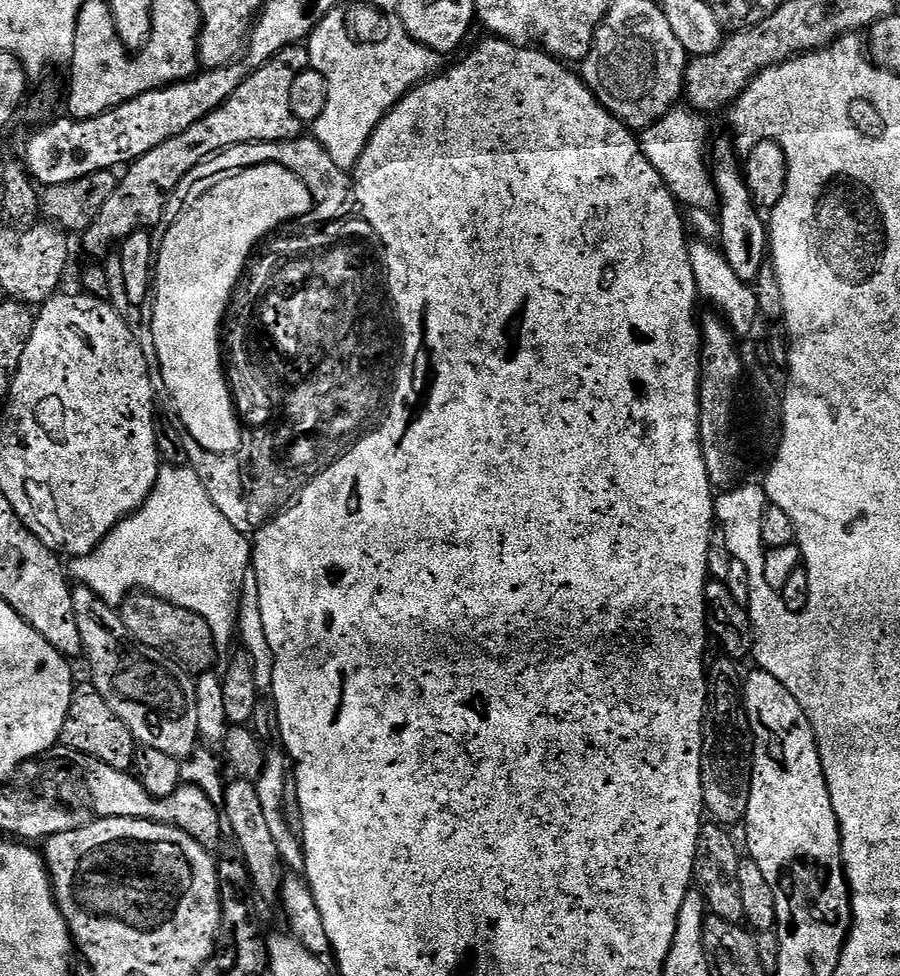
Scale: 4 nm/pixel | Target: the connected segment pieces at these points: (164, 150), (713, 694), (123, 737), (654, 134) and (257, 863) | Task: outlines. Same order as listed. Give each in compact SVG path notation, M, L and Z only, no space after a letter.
M307 47L282 49L270 62L252 71L221 108L206 114L202 122L194 122L190 130L182 130L182 134L170 138L170 142L154 146L150 154L142 154L142 158L127 165L125 172L128 173L117 179L114 194L110 194L106 206L98 210L92 225L82 233L85 250L92 258L104 258L111 244L119 245L124 237L135 232L155 229L155 224L163 221L168 200L173 190L180 187L182 178L186 178L194 166L221 150L239 144L295 140L301 135L302 123L290 108L290 89L294 78L309 68Z
M731 658L711 661L708 673L708 711L713 724L704 733L706 750L702 754L702 786L704 787L704 807L707 815L721 826L739 825L743 821L752 789L752 727L744 709L744 690L742 687L741 665Z
M91 683L77 687L72 693L70 710L66 714L64 729L60 735L60 744L65 749L81 752L90 758L98 758L98 762L106 762L106 766L114 766L114 770L129 771L135 765L138 753L138 743L133 738L130 730L106 706L106 698L98 694Z
M691 110L667 112L639 133L640 149L650 158L650 166L662 174L662 182L670 190L677 203L685 209L692 207L713 211L718 201L718 192L713 173L708 163L708 124L703 115Z
M233 779L233 784L229 783L224 790L224 801L222 803L222 816L226 821L226 828L232 831L232 836L236 839L238 855L243 860L248 877L252 880L252 890L257 897L260 896L268 904L275 905L280 899L280 883L286 875L285 867L280 859L277 843L274 842L273 835L270 834L269 825L266 823L265 813L262 810L261 799L258 798L258 790L255 783L250 780Z

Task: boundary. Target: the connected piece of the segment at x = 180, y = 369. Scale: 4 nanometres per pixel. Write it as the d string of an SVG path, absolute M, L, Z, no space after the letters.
M277 164L260 165L226 176L207 189L196 202L196 208L189 212L187 209L176 217L173 224L167 225L168 233L165 234L164 241L159 241L158 244L154 261L154 299L151 301L152 348L160 363L164 388L172 395L172 404L180 415L178 425L184 437L191 438L204 454L226 458L236 450L238 432L240 436L244 436L238 414L236 422L232 418L224 382L218 370L216 352L216 328L220 312L224 312L224 300L228 300L228 288L232 288L232 280L236 280L236 272L240 272L240 260L244 260L248 244L258 239L265 232L264 228L272 228L276 220L284 220L284 216L296 216L296 212L311 213L313 206L310 190L306 190L306 186L302 186L300 179L290 174L290 170Z

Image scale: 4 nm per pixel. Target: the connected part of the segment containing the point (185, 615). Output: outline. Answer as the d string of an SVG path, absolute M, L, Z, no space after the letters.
M139 591L126 597L118 611L126 630L130 630L130 634L138 638L142 646L150 646L150 650L166 654L166 658L195 677L213 671L212 663L218 659L214 634L210 626L206 626L206 618L194 614L194 610L182 610L182 606L174 606L162 598Z

